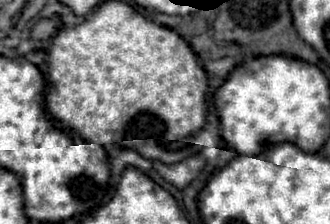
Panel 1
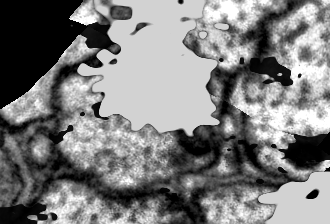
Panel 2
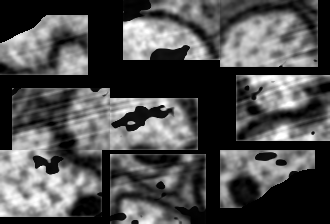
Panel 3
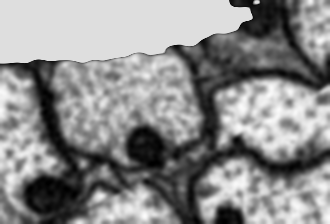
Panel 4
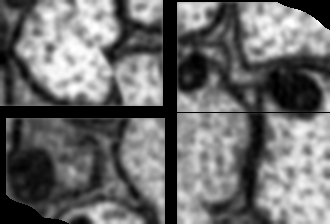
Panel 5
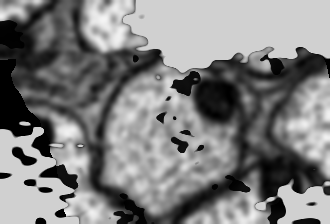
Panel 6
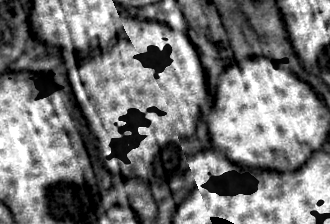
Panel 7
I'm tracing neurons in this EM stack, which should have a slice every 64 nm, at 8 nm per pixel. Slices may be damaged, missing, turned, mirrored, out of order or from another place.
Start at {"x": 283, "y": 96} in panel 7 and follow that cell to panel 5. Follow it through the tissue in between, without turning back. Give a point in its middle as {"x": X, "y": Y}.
{"x": 74, "y": 44}

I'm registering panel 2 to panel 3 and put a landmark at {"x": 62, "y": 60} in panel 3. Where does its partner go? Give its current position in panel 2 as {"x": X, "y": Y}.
{"x": 66, "y": 100}

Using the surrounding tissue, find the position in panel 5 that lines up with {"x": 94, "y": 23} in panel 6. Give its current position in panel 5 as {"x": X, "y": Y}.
{"x": 59, "y": 76}

